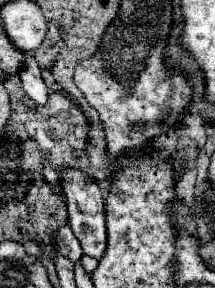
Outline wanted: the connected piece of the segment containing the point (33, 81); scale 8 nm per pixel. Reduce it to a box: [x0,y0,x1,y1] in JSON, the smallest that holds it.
[19,56,49,106]

